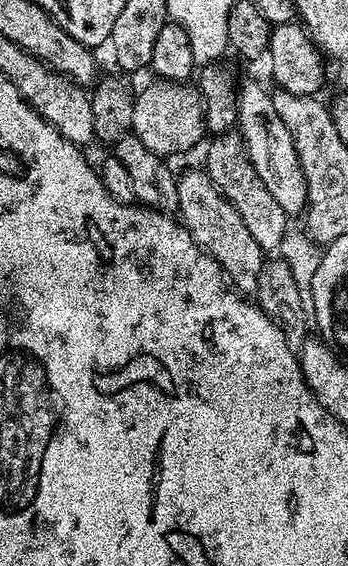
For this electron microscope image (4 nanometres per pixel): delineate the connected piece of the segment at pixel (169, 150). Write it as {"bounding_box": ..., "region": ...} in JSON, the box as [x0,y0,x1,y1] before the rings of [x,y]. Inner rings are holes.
{"bounding_box":[132,79,207,157],"region":[[[160,79],[154,82],[139,89],[135,96],[132,134],[154,155],[168,157],[185,153],[207,133],[202,96],[198,88],[184,82],[172,83],[171,80]]]}

